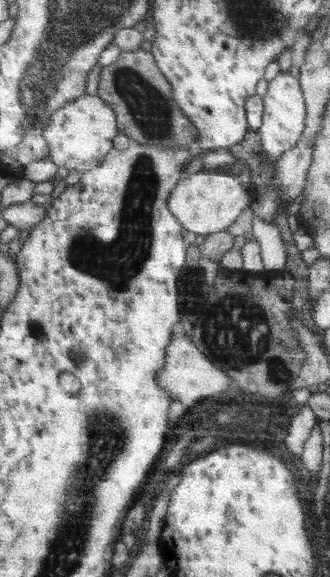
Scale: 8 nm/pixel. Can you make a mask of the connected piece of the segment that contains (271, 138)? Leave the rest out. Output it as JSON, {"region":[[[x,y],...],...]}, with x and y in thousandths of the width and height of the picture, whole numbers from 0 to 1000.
{"region":[[[848,125],[824,140],[806,163],[791,168],[797,175],[794,217],[779,224],[812,276],[833,282],[845,272],[882,260],[915,237],[924,222],[927,185],[906,137],[876,125]]]}

